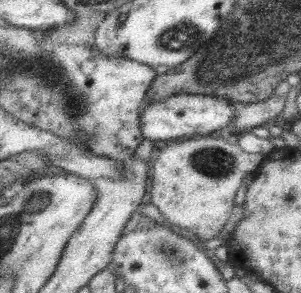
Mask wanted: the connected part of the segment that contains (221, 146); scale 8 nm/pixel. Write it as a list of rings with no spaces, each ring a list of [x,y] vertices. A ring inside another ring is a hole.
[[[198,137],[164,147],[153,163],[151,203],[167,224],[190,230],[201,239],[218,237],[228,223],[246,173],[253,173],[264,161],[262,153],[244,152],[240,145],[226,139]]]

